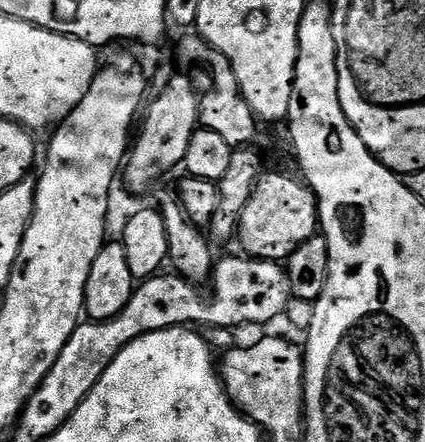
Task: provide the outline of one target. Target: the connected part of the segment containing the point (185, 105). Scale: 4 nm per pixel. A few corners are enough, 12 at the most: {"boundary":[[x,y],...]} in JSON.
{"boundary":[[173,75],[122,168],[132,192],[179,169],[200,124],[198,88]]}

